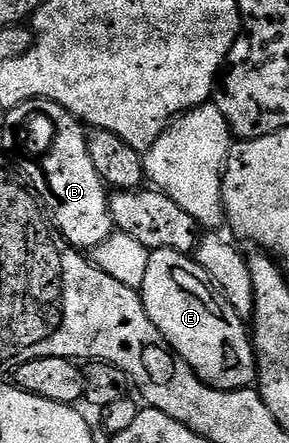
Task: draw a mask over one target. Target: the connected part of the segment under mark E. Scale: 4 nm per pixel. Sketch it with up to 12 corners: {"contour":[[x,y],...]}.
{"contour":[[152,251],[149,321],[202,383],[257,379],[248,324],[190,254]]}

